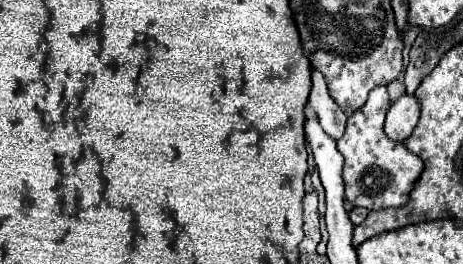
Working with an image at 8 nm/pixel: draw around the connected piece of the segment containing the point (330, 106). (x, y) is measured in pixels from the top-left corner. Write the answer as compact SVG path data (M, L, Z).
M312 68L312 92L308 106L318 114L326 134L330 134L334 140L340 140L348 118L344 116L344 112L340 112L340 106L328 96L328 86L324 84L324 76L316 68Z

